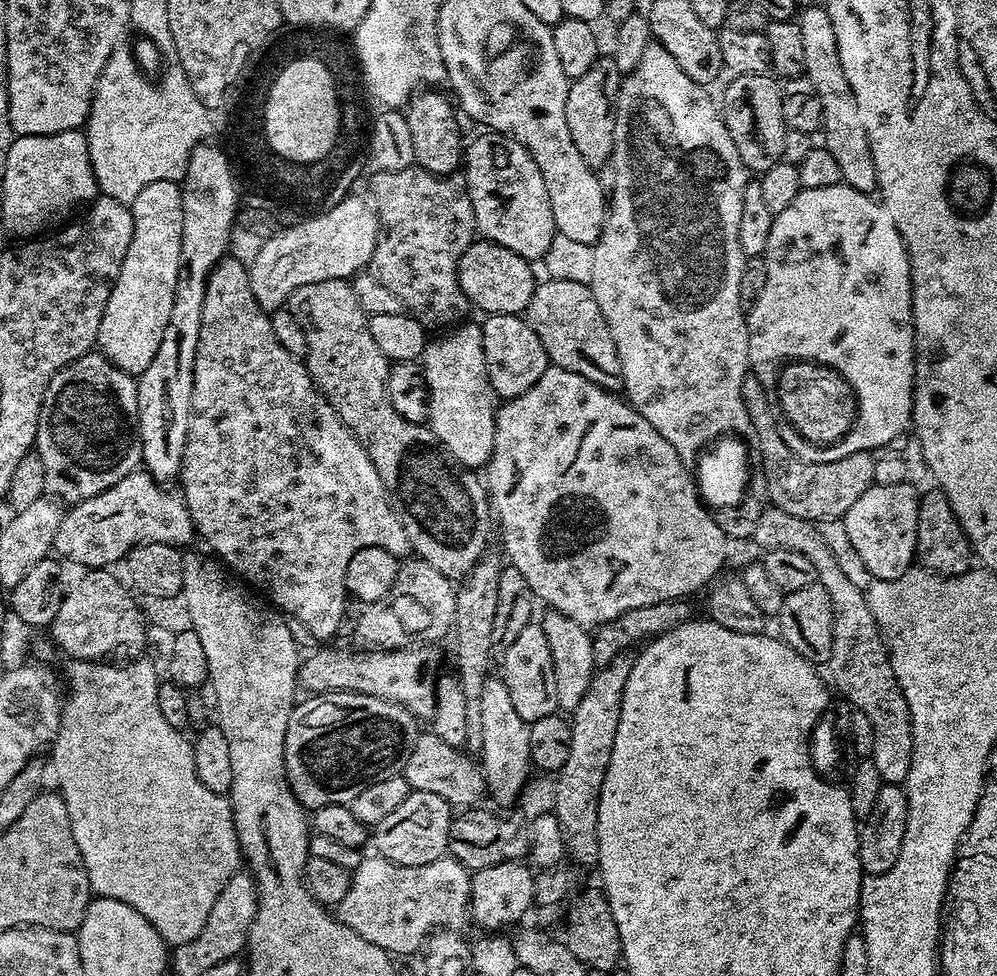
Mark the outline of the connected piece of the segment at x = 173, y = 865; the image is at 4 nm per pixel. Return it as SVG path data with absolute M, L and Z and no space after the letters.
M136 658L131 662L97 662L95 660L73 660L67 665L68 668L68 700L63 701L62 711L60 714L60 729L55 740L50 745L50 753L52 752L52 764L50 760L50 768L56 771L56 780L58 791L64 797L66 802L66 810L70 810L70 826L74 830L74 842L78 842L78 850L82 854L82 862L88 871L90 878L90 886L96 896L105 896L106 898L114 898L118 902L126 902L126 906L134 906L134 910L138 910L138 914L142 914L142 918L146 918L146 922L150 922L150 926L154 926L154 930L158 930L158 934L163 938L164 943L169 946L177 944L185 944L191 940L196 940L198 934L202 934L202 926L206 926L206 918L210 918L210 910L214 910L214 902L218 902L218 894L222 894L222 886L226 886L226 882L230 882L230 878L235 872L241 871L242 853L240 851L240 843L238 842L238 834L236 833L236 823L234 822L234 814L232 813L232 802L227 795L215 792L214 790L206 790L206 786L202 786L202 782L198 778L198 774L194 770L194 750L192 749L193 741L184 737L183 731L177 730L174 726L170 726L170 722L166 722L166 718L162 718L162 710L158 710L158 690L160 689L161 677L156 677L158 671L157 665L148 658Z

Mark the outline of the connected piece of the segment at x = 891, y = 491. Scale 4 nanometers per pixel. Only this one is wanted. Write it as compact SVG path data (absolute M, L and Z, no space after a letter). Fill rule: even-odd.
M908 482L898 485L878 485L873 483L872 487L850 506L850 510L842 517L846 532L854 544L855 550L861 555L869 574L878 580L896 580L903 572L913 567L916 555L916 531L918 530L918 514L920 506L919 491L911 488Z

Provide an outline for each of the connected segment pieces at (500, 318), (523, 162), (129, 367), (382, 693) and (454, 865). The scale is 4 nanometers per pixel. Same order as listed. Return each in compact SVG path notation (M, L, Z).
M491 313L484 320L480 327L485 363L488 366L489 385L493 393L501 399L509 400L518 397L534 387L550 366L544 344L521 315Z
M489 131L488 136L480 136L466 148L466 183L470 202L474 206L476 226L479 235L485 240L493 240L504 248L509 248L523 260L536 262L550 250L551 242L557 235L556 223L550 210L550 198L546 182L538 170L531 154L516 140L501 136L499 132Z
M163 180L154 182L134 198L130 206L134 218L134 234L130 246L126 250L126 258L120 267L116 283L112 285L112 293L100 323L98 337L99 347L104 347L103 355L122 371L132 377L139 377L141 372L154 362L154 354L158 354L158 346L162 342L162 334L170 322L170 310L174 306L174 294L178 286L180 259L182 258L182 188L177 181Z
M324 646L321 652L316 652L312 657L305 659L303 663L301 663L300 671L298 673L298 684L301 689L305 688L305 693L308 694L319 694L322 692L357 692L358 694L370 694L371 696L377 696L378 698L386 698L390 702L398 702L401 704L406 710L410 710L410 714L417 718L431 718L435 714L435 706L436 706L436 685L437 685L437 677L432 677L432 671L435 670L436 667L440 664L440 656L435 652L435 647L432 646L407 646L404 648L399 648L396 651L379 651L379 650L360 650L364 652L347 652L344 648L328 648L332 646Z
M379 854L361 859L352 872L346 898L337 904L334 915L354 934L362 934L366 942L374 942L393 957L419 953L433 932L456 930L470 916L472 877L469 869L451 858L441 858L426 866L402 866Z

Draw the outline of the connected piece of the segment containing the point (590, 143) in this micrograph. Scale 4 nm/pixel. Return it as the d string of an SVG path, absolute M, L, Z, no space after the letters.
M601 55L582 74L582 78L571 81L566 94L566 126L570 126L570 138L586 162L594 170L600 170L611 161L614 146L614 118L616 117L616 99L620 93L620 74L613 57Z

